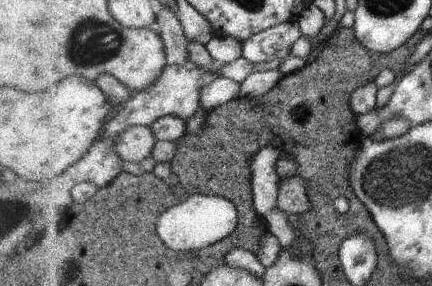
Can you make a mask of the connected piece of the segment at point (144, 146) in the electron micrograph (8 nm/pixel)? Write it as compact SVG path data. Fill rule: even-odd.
M144 125L127 128L116 146L121 158L125 161L139 163L152 156L158 142L152 128Z

